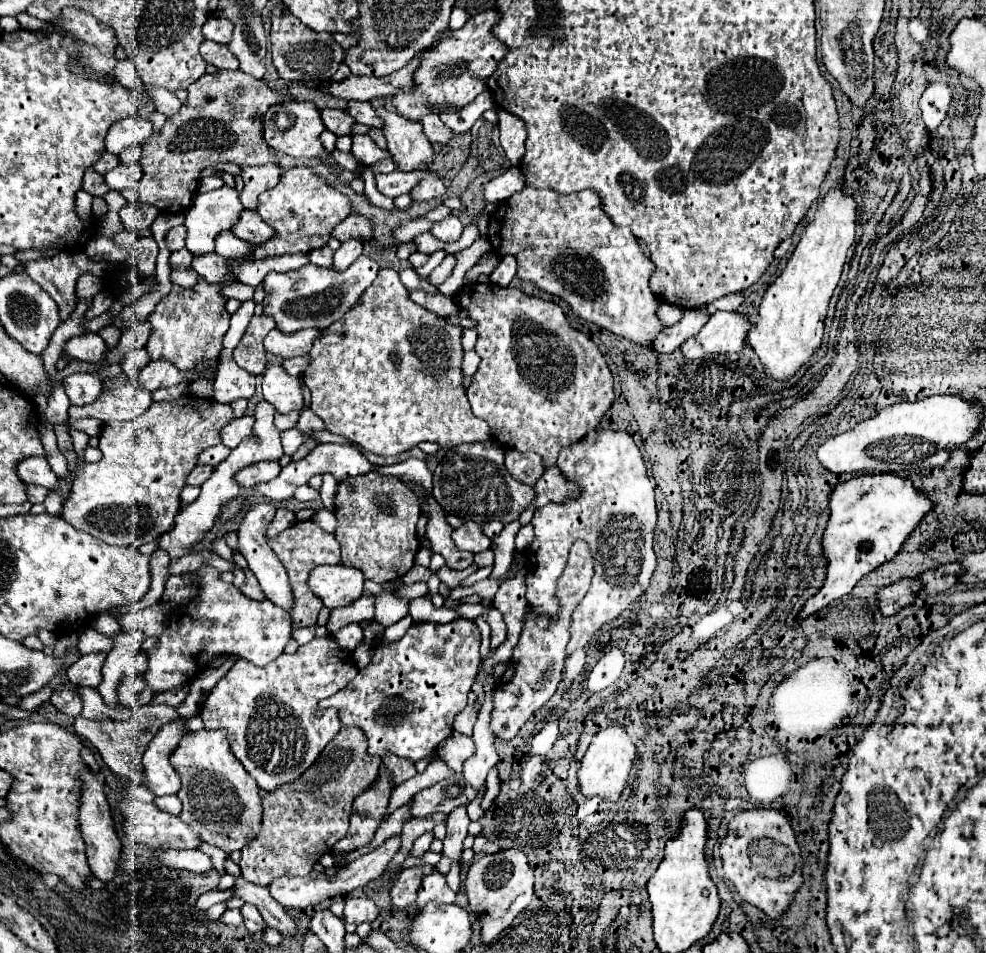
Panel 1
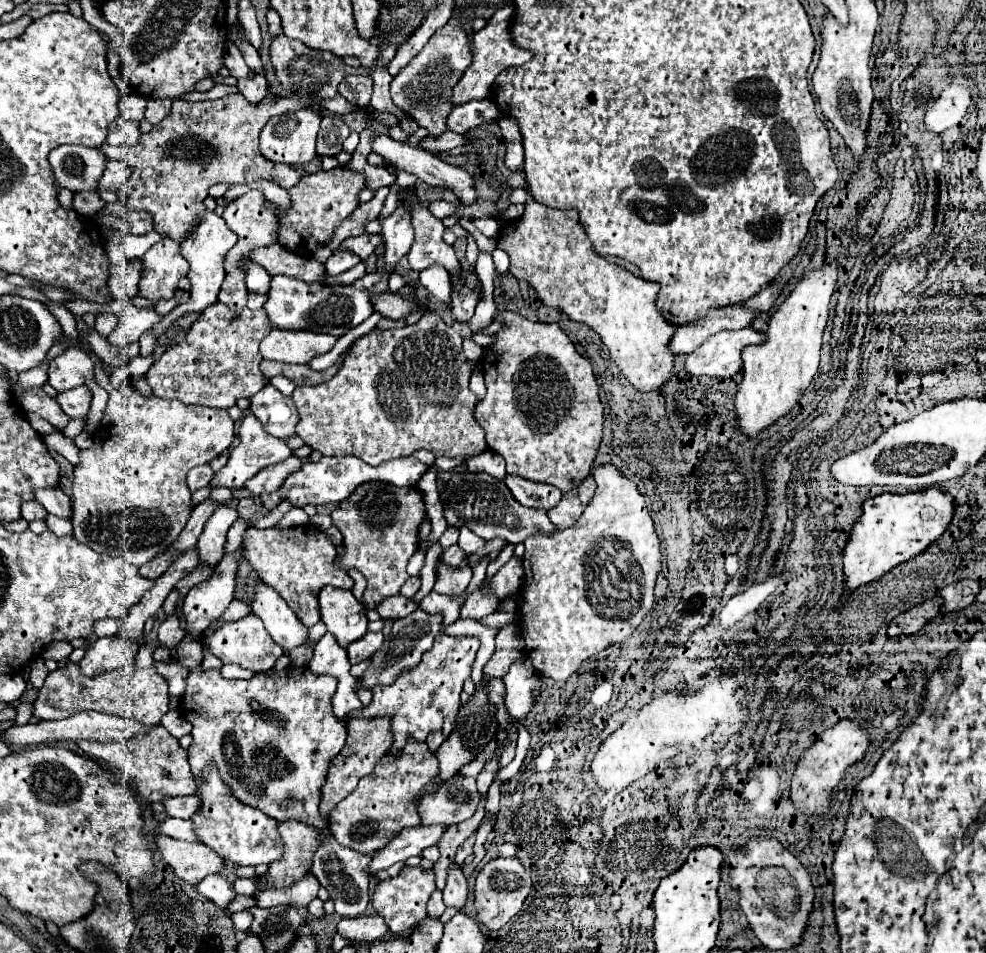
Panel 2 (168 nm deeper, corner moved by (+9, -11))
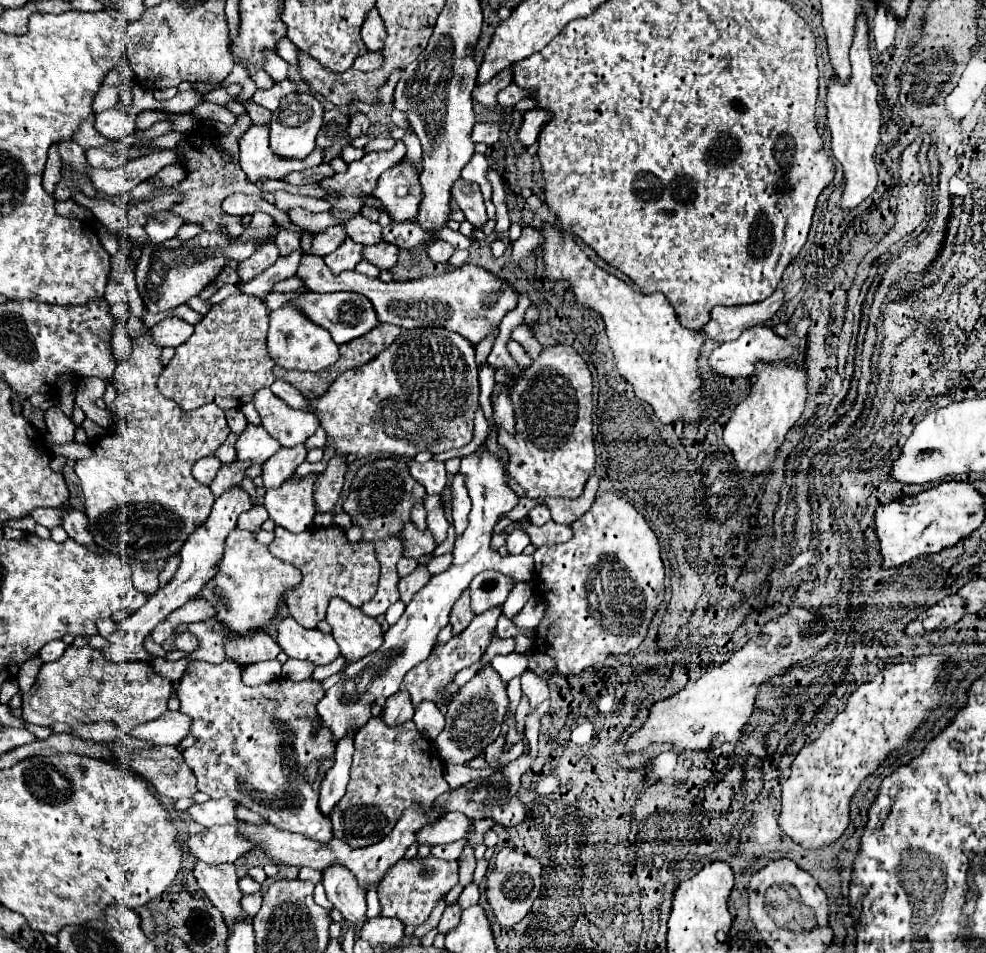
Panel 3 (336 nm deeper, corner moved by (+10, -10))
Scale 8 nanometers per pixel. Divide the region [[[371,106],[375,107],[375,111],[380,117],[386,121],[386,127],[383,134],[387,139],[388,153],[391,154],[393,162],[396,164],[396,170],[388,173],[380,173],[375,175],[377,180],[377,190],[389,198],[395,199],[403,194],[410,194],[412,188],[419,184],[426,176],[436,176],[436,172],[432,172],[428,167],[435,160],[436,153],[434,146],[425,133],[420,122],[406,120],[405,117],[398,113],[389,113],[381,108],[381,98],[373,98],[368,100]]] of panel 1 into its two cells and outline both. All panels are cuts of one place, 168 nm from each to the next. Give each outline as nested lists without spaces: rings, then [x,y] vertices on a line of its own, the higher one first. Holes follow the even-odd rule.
[[[381,98],[368,100],[380,117],[386,121],[383,134],[387,139],[388,153],[391,154],[396,169],[402,172],[428,170],[435,160],[434,146],[425,133],[420,122],[406,120],[398,113],[389,113],[381,108]]]
[[[399,169],[388,173],[380,173],[375,175],[377,180],[377,190],[389,198],[395,199],[403,194],[410,194],[412,188],[419,184],[426,176],[436,176],[436,172],[432,170],[415,171],[414,173],[402,172]]]

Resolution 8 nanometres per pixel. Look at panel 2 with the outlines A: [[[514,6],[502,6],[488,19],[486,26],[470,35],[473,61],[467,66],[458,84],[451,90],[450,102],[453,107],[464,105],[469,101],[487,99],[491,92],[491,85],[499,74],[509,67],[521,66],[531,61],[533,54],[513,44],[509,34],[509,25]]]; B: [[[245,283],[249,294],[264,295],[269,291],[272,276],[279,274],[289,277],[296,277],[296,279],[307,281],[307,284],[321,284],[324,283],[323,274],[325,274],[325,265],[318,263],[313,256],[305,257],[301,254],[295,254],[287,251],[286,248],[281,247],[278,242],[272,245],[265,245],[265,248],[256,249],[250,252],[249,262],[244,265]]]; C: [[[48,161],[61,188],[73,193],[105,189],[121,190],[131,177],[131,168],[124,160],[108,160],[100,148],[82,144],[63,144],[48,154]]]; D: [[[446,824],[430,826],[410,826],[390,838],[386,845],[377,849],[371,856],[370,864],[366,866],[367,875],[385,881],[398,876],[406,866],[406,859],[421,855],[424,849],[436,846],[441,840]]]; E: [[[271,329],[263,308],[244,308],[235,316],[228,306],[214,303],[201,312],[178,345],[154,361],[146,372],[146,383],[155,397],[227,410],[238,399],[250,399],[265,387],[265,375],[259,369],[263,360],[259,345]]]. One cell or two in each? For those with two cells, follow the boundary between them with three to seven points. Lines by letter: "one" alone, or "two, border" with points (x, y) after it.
A: one
B: two, border (249, 261), (251, 260), (259, 264), (271, 276)
C: two, border (108, 160), (105, 163), (101, 177), (97, 181), (97, 189)
D: two, border (404, 861), (399, 860), (386, 868), (381, 868), (371, 876)
E: one

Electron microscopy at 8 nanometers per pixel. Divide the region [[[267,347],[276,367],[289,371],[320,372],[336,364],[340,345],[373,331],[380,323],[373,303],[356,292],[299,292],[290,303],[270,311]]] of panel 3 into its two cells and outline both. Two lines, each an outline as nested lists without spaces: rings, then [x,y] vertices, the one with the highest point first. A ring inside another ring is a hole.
[[[301,291],[294,297],[294,300],[290,301],[290,304],[299,307],[309,320],[330,332],[330,336],[337,345],[346,344],[350,340],[364,336],[366,332],[373,331],[373,328],[380,323],[373,303],[370,303],[367,297],[358,295],[356,292],[318,293],[312,291],[306,293]]]
[[[288,303],[278,310],[270,311],[269,319],[267,347],[276,367],[289,371],[318,373],[330,368],[339,360],[340,345],[334,343],[330,332],[309,320],[299,307]]]

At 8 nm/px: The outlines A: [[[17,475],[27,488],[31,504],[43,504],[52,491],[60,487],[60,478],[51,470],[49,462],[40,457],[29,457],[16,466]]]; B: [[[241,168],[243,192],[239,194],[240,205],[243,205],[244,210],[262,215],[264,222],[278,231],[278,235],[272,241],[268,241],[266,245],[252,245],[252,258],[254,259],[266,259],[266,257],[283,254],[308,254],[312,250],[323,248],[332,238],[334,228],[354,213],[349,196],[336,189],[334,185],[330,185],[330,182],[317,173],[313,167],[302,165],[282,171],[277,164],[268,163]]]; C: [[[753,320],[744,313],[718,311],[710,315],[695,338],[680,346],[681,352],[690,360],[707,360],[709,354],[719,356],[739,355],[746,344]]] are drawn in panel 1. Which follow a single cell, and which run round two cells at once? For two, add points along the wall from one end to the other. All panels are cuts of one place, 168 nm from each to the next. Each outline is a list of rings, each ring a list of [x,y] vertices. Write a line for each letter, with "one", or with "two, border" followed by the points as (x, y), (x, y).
A: two, border (26, 485), (34, 483), (47, 487), (51, 491)
B: two, border (282, 171), (275, 185), (266, 189), (258, 196), (257, 212)
C: one

